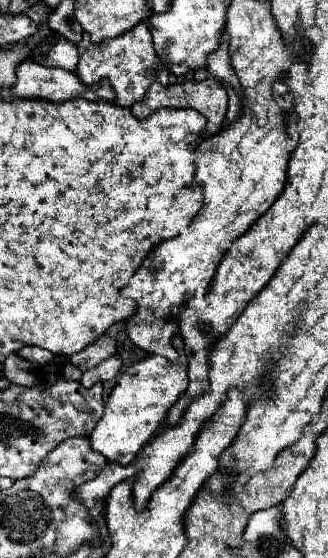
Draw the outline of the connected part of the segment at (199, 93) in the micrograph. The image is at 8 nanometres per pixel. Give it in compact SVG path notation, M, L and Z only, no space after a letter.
M205 79L201 83L197 81L187 81L187 83L175 83L175 85L167 85L163 87L161 83L153 81L147 89L147 95L143 101L135 103L135 107L131 107L131 113L137 117L137 119L143 119L143 117L149 117L151 113L155 113L157 109L161 107L175 107L175 109L195 109L199 111L207 123L201 135L207 135L207 133L217 133L225 121L225 113L227 113L227 91L223 87L219 87L221 83L219 81L211 81L211 79Z

